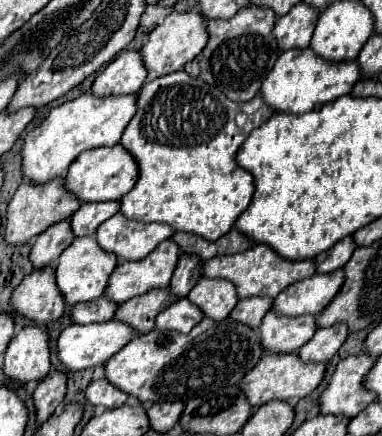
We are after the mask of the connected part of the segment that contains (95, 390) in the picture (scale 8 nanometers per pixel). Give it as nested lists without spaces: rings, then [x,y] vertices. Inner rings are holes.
[[[106,378],[92,380],[90,386],[86,388],[86,400],[94,406],[104,406],[104,408],[118,408],[126,402],[128,394],[110,384]]]

